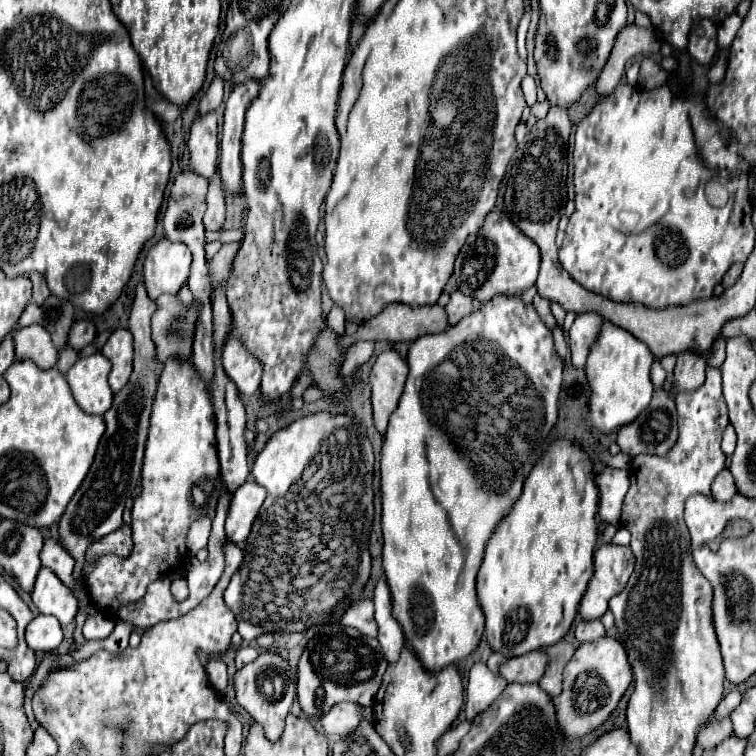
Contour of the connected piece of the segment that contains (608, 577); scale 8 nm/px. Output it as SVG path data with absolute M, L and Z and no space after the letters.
M603 543L595 551L595 575L589 581L585 597L579 605L579 615L587 621L601 619L609 609L609 599L615 597L627 585L633 573L635 557L631 547L619 547Z

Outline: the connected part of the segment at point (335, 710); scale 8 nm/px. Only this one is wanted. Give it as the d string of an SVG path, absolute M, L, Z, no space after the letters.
M339 703L333 705L323 717L321 717L321 727L329 737L345 737L351 731L357 729L361 723L361 709L351 703Z

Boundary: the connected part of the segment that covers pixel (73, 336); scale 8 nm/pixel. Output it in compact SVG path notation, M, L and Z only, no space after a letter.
M75 321L75 325L71 327L71 333L67 337L67 347L81 351L83 347L93 343L95 335L97 335L97 331L91 321Z

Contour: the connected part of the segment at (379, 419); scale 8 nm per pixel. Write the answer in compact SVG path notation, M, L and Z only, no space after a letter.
M383 351L369 375L371 383L371 401L373 401L373 419L377 431L383 435L389 423L391 413L397 407L397 401L401 397L405 379L407 379L407 361L395 351Z

